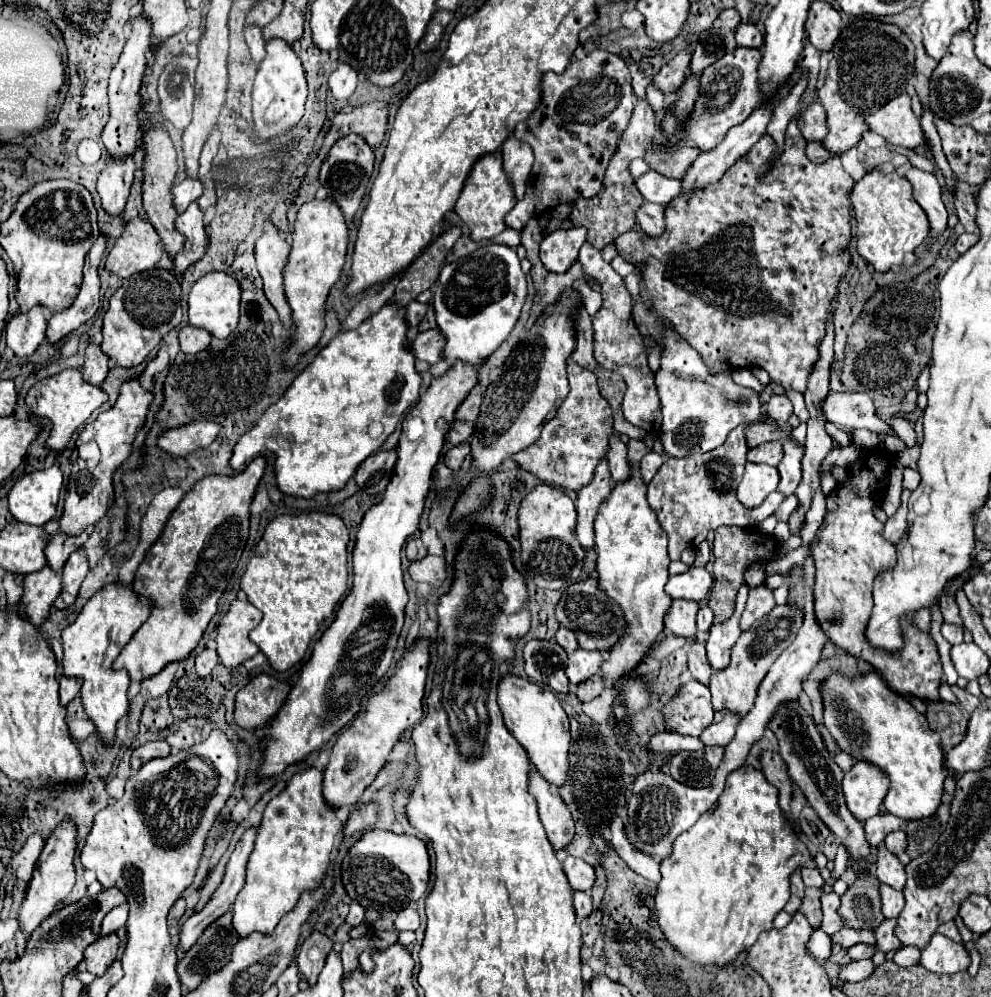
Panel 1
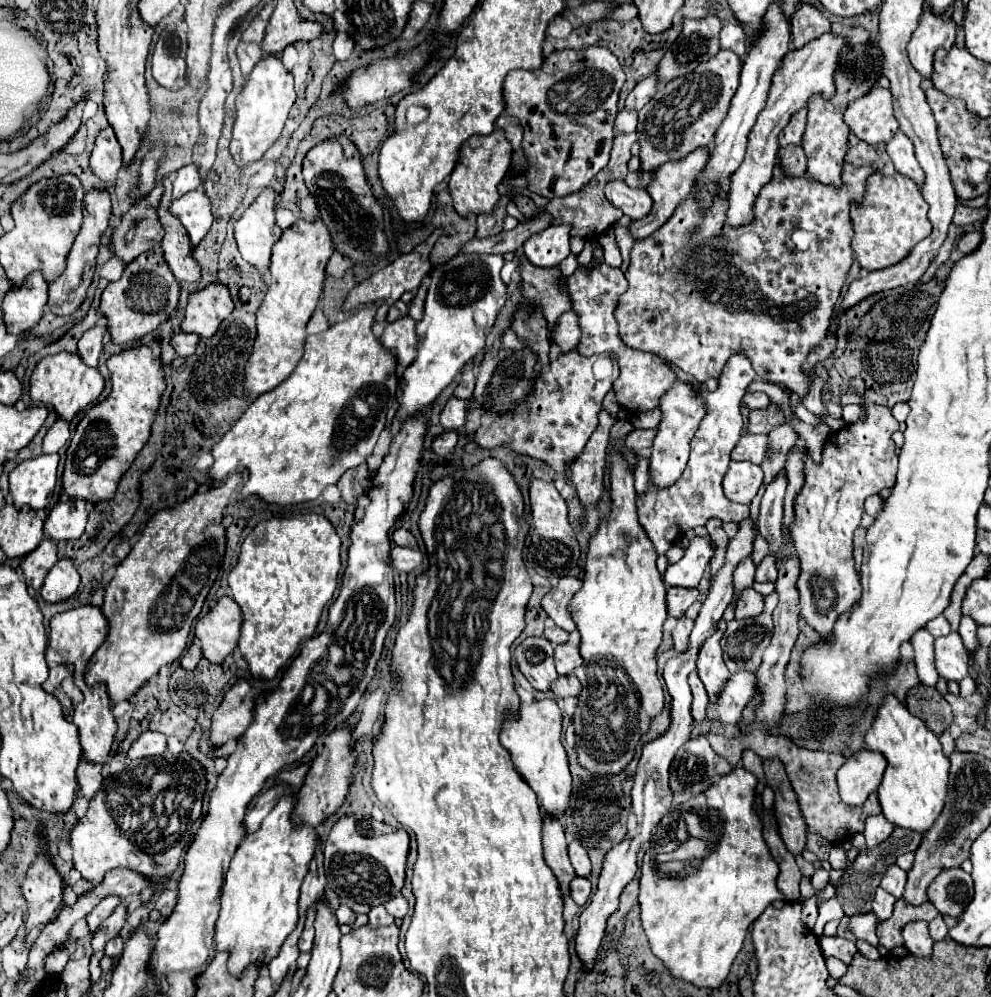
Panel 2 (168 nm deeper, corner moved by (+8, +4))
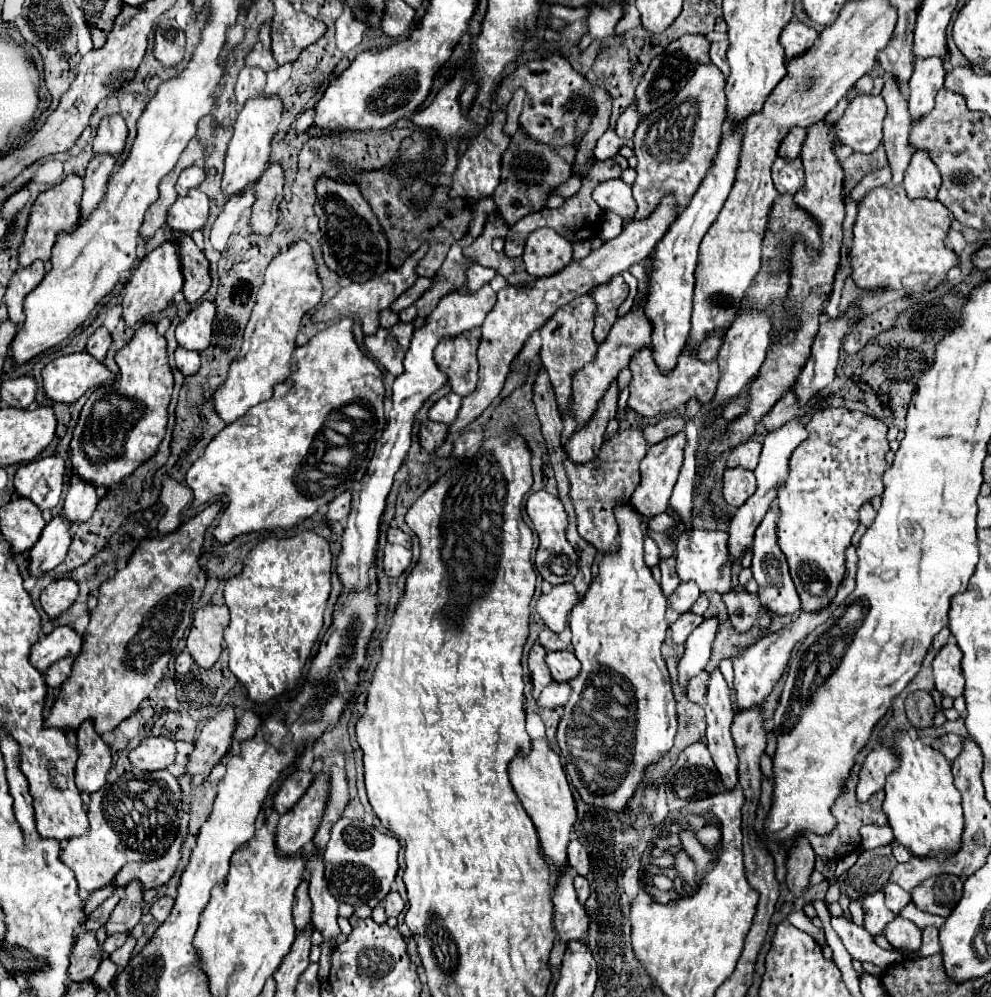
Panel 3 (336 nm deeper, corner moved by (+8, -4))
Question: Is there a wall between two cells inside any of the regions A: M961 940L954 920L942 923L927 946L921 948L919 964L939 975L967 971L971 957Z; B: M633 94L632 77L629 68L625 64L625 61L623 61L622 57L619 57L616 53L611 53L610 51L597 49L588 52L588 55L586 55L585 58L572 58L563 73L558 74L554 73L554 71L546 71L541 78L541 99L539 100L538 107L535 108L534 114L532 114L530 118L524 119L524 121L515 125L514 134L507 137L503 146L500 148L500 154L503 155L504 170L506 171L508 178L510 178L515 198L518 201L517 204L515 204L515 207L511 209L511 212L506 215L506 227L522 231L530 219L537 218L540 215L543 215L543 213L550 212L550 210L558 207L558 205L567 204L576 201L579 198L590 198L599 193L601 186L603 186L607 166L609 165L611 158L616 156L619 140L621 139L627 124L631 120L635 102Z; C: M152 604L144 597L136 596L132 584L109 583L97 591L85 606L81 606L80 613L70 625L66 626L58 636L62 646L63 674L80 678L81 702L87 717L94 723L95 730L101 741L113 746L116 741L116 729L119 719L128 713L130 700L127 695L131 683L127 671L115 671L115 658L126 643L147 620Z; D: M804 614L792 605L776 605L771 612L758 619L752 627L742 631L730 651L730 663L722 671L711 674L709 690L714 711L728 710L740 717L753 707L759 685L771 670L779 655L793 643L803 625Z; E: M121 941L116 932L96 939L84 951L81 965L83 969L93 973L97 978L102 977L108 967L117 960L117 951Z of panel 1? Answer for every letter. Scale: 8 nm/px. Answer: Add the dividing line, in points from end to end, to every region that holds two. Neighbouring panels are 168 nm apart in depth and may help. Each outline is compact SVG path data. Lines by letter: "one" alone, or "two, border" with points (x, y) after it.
A: two, border (936, 933), (938, 932), (954, 942), (961, 943)
B: two, border (514, 133), (531, 148), (533, 154), (525, 192), (518, 202)
C: one
D: one
E: one

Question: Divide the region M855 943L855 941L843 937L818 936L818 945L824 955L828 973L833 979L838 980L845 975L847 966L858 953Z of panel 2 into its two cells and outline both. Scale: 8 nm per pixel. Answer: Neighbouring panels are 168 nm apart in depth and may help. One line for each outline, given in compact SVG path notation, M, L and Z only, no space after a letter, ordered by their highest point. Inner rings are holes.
M821 935L818 936L818 945L824 957L837 957L849 966L853 957L858 953L856 942L843 937Z
M829 956L824 957L825 964L827 966L828 973L833 979L840 979L845 975L847 971L846 963L843 963L841 959L837 959L837 957Z

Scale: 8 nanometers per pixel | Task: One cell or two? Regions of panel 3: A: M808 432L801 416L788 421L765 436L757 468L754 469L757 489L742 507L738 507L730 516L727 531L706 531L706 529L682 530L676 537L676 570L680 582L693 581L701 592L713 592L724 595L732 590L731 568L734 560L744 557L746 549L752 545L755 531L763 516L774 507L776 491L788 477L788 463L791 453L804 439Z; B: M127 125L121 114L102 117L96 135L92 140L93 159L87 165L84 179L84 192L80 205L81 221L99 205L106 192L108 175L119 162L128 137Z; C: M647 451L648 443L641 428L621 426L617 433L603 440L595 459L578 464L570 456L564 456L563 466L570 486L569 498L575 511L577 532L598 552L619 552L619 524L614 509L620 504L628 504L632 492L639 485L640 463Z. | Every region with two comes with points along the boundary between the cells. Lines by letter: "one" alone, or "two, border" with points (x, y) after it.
A: two, border (725, 532), (728, 534), (727, 546), (729, 555), (733, 560)
B: two, border (94, 152), (108, 151), (118, 159)
C: one

